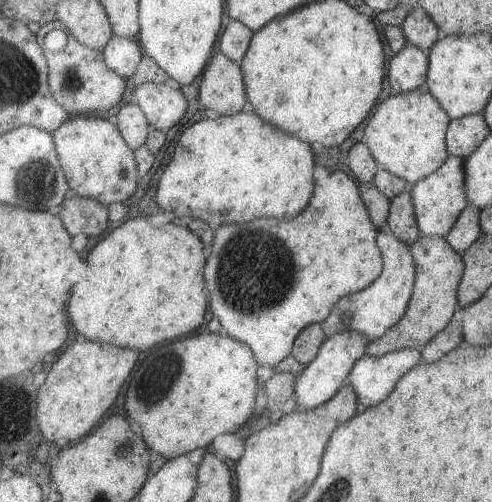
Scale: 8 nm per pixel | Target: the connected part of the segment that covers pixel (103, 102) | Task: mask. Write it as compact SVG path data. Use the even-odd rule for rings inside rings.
M59 19L48 24L42 24L38 31L40 44L46 53L48 64L50 65L50 86L55 99L74 116L91 114L93 111L103 111L115 107L127 89L126 78L121 77L115 70L107 65L104 52L94 50L83 45L72 31ZM60 29L67 33L67 43L62 51L53 53L45 48L45 37L49 31Z

